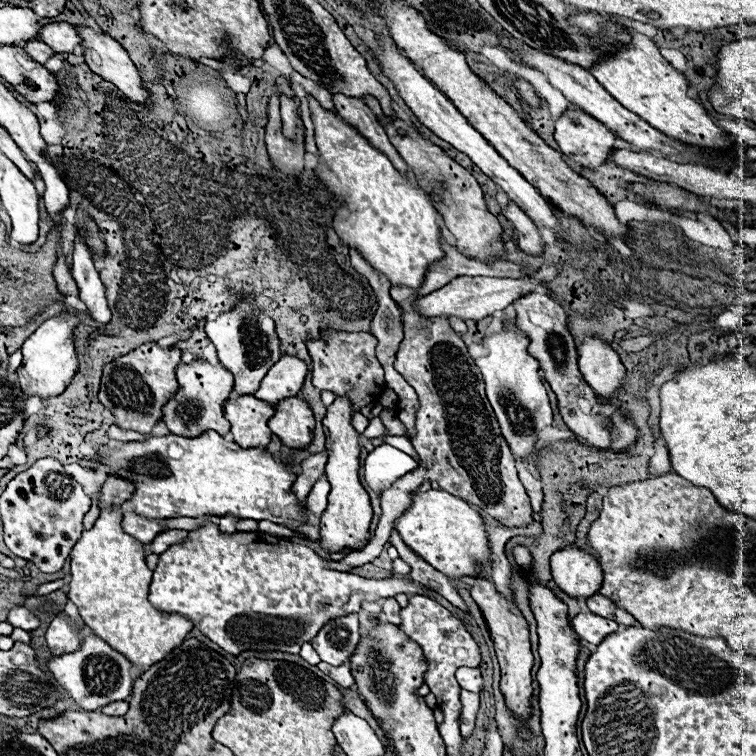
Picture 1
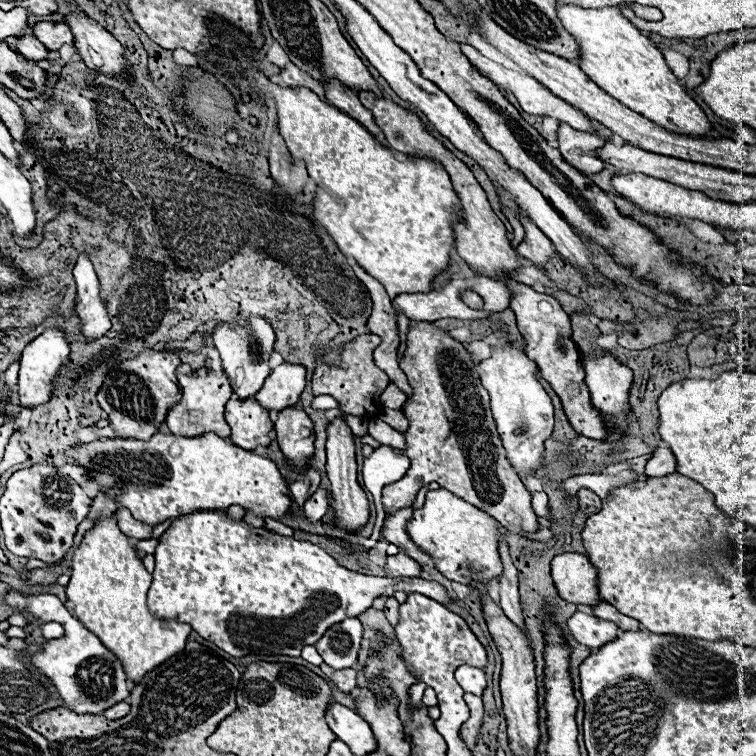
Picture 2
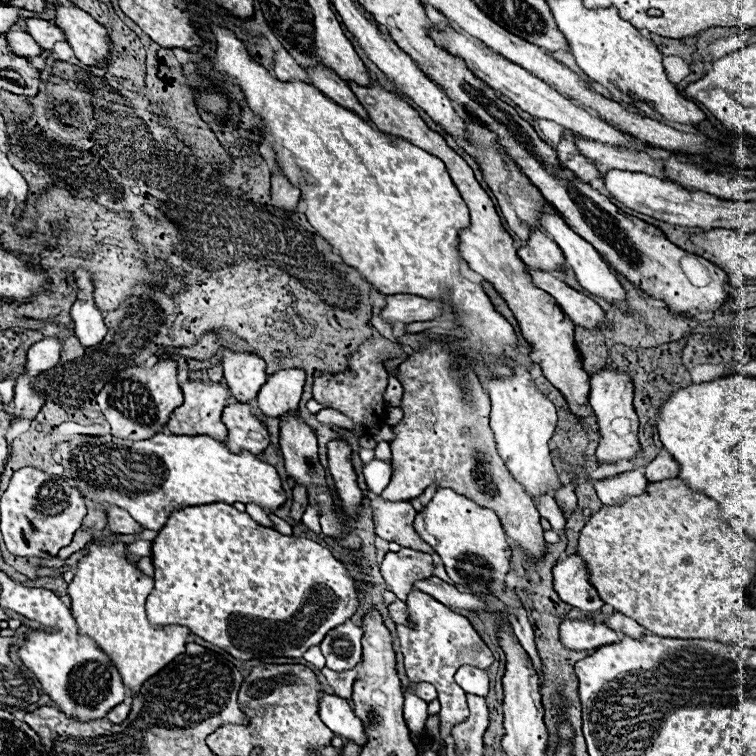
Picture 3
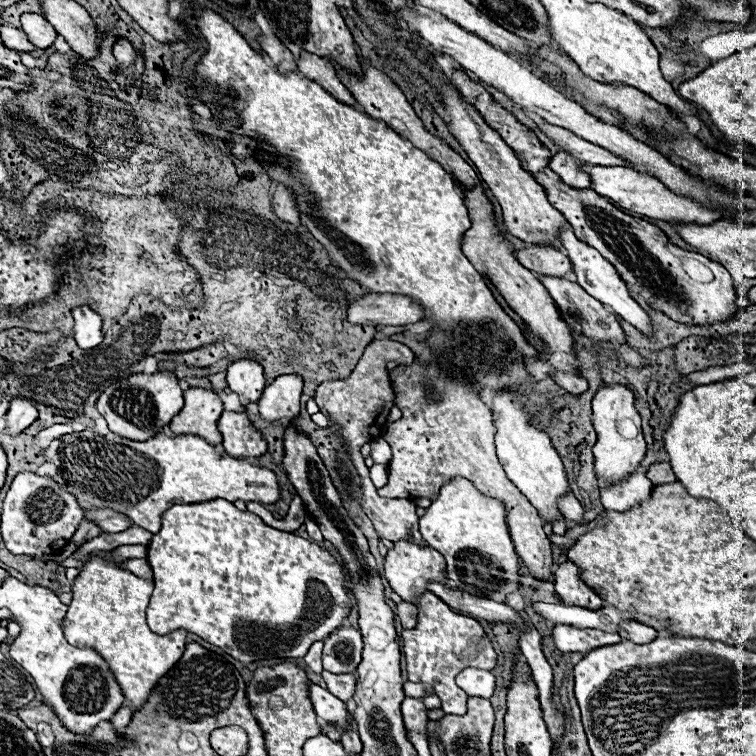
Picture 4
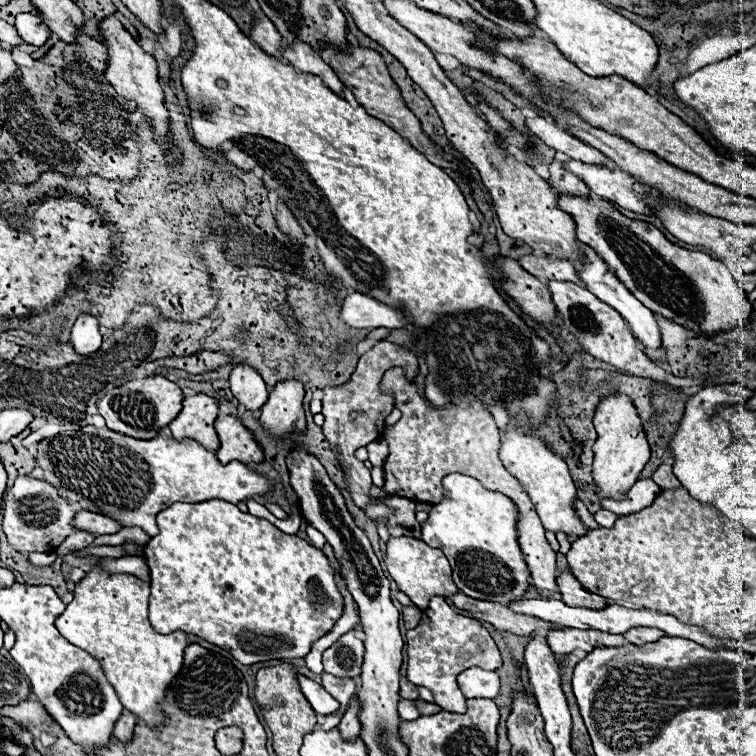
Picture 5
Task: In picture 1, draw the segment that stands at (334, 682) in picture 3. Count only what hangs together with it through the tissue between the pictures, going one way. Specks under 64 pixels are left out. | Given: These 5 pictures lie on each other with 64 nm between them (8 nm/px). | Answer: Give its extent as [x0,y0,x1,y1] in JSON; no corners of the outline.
[318,662,354,688]

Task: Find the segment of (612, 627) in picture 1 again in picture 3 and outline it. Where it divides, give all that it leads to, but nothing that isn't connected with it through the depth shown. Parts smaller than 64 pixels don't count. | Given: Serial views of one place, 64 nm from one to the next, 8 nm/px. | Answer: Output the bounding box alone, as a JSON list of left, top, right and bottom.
[558,620,618,650]

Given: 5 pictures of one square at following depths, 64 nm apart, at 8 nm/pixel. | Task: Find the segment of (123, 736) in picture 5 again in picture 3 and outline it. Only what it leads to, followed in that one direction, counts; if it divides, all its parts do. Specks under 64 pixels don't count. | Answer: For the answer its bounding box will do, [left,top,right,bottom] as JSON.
[106,702,130,724]

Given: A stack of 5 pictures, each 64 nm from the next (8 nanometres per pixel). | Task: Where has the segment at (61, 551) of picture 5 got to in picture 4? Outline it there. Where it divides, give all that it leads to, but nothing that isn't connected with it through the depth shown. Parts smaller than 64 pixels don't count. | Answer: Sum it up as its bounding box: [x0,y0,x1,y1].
[68,520,102,546]

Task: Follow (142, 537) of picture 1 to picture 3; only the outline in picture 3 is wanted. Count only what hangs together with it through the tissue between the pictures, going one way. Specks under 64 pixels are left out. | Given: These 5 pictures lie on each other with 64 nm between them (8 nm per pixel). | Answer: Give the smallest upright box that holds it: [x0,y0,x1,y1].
[106,508,144,534]

